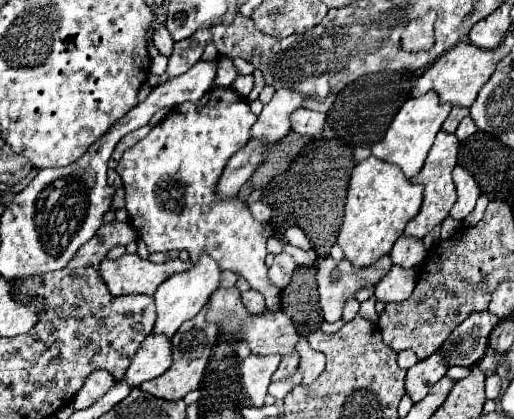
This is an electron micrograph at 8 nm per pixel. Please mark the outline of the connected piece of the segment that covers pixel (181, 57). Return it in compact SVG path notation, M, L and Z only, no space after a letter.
M199 29L189 39L175 43L175 49L173 49L173 55L169 57L169 67L167 67L169 77L177 77L185 73L191 65L195 65L195 61L201 59L203 45L207 45L207 41L211 41L211 29Z

